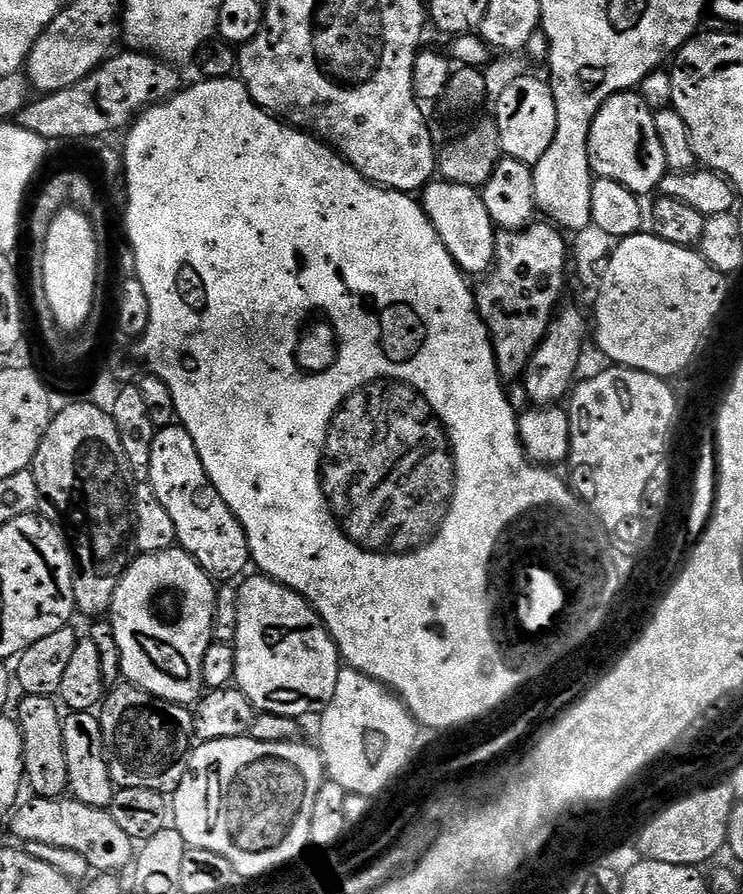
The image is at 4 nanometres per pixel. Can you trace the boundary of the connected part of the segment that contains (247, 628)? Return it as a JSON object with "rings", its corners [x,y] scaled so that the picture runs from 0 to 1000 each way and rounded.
{"rings":[[[343,642],[328,654],[322,654],[320,700],[315,724],[318,727],[316,768],[336,781],[346,798],[363,801],[405,803],[419,796],[435,798],[436,791],[455,772],[455,754],[460,751],[460,735],[424,680],[393,658],[367,649],[365,644]]]}

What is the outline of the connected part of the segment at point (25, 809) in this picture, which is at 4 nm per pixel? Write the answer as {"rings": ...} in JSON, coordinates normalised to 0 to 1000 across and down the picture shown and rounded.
{"rings":[[[44,889],[42,894],[34,894],[13,913],[17,933],[34,940],[27,942],[48,944],[54,949],[82,949],[98,959],[109,957],[135,978],[162,978],[171,966],[174,970],[179,965],[180,941],[139,903],[128,904],[113,895],[86,895],[69,890]]]}

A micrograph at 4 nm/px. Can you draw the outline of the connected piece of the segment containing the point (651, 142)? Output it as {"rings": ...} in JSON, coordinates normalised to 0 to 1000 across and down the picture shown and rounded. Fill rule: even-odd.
{"rings":[[[860,102],[833,103],[814,112],[797,134],[791,151],[791,176],[798,194],[806,200],[825,201],[843,208],[863,221],[871,220],[871,215],[882,216],[888,209],[894,194],[900,191],[896,171],[891,169],[891,159],[886,159],[886,141],[880,141],[882,131],[883,125],[875,119],[869,119]]]}

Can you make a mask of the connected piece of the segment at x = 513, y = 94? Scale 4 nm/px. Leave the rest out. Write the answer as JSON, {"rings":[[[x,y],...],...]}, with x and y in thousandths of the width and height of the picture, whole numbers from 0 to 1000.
{"rings":[[[707,83],[688,92],[686,96],[672,100],[668,112],[668,126],[665,133],[668,135],[668,144],[673,151],[673,169],[678,174],[692,177],[697,181],[720,186],[729,177],[729,172],[735,172],[735,168],[740,168],[740,159],[746,159],[746,145],[751,141],[751,123],[746,114],[746,105],[743,104],[742,93],[736,88],[725,89],[721,85]]]}

